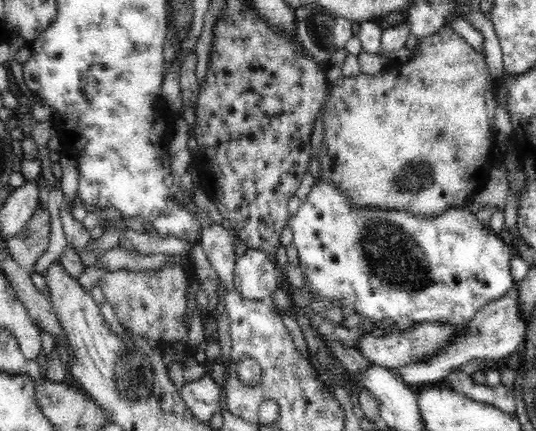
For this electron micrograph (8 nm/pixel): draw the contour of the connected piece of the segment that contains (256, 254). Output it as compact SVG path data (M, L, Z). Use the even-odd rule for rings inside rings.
M248 249L237 257L234 266L234 287L242 298L250 301L267 300L279 287L273 261L265 252Z

